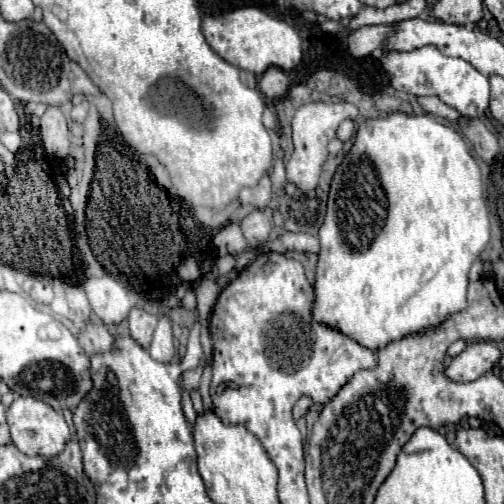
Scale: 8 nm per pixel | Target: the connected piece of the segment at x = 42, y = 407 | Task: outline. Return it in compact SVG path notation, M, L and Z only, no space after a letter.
M18 396L10 408L8 408L8 424L10 424L10 434L12 442L16 448L28 456L44 456L44 458L54 458L58 456L66 442L70 440L70 428L62 416L62 412L56 412L52 406L44 404L42 400L36 400L32 396Z

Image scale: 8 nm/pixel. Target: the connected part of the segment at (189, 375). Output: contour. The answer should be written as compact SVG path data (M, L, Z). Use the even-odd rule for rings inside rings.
M196 368L196 370L186 370L186 372L184 372L184 380L182 380L184 390L188 390L188 392L196 390L198 384L200 384L200 376L202 376L202 370L200 370L200 368Z

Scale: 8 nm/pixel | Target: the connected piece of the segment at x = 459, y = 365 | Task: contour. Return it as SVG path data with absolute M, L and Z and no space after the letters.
M472 342L446 368L446 378L452 382L472 382L492 370L500 358L500 350L492 342Z

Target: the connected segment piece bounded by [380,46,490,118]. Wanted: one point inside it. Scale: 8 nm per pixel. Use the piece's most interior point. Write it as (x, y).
(427, 72)

